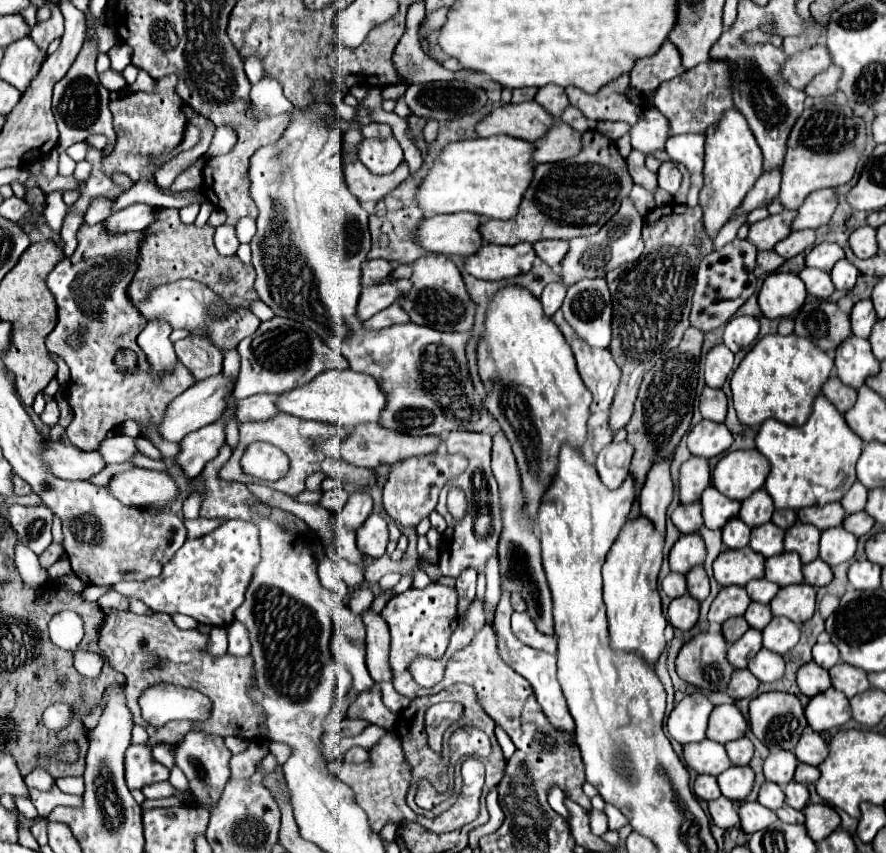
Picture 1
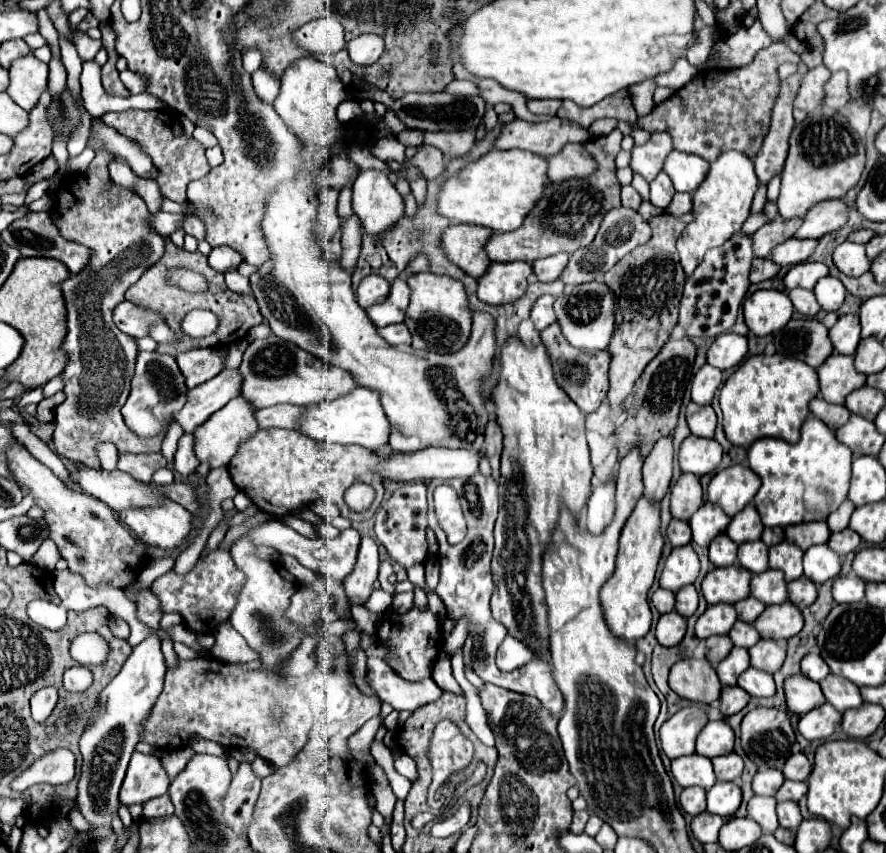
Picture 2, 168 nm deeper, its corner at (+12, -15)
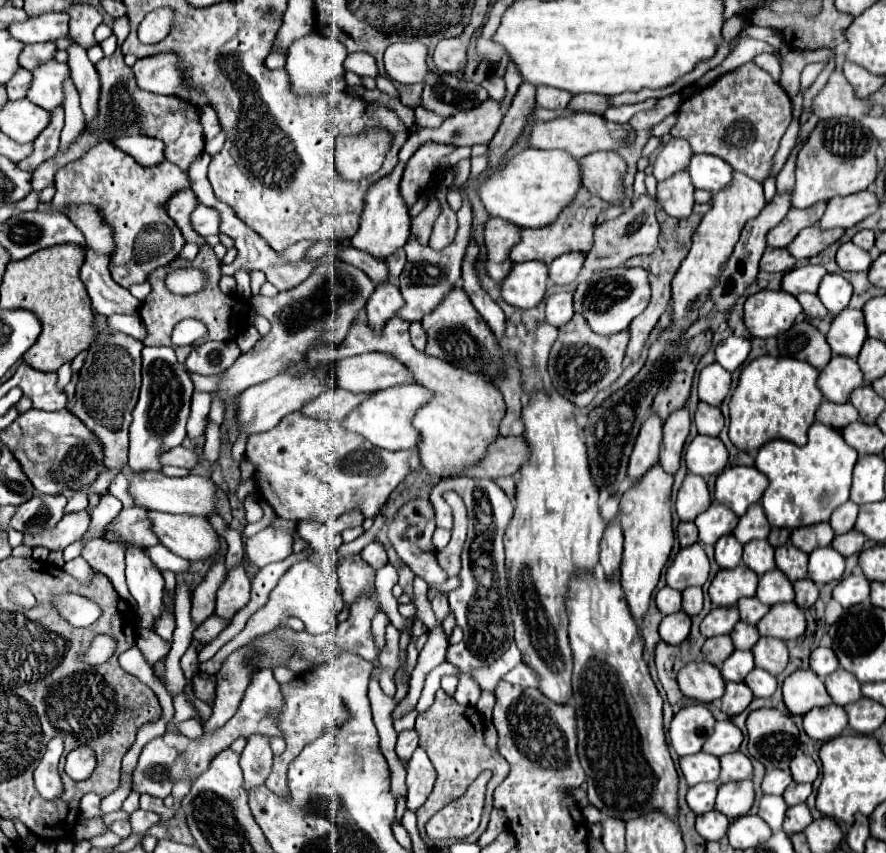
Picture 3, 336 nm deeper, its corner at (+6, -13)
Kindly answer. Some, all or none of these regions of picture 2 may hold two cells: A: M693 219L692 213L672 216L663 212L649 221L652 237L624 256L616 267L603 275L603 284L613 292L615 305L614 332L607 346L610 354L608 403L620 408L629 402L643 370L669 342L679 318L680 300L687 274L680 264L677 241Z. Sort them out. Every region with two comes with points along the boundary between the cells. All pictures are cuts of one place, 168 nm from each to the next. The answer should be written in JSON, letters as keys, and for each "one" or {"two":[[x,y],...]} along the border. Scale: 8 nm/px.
{"A":"one"}

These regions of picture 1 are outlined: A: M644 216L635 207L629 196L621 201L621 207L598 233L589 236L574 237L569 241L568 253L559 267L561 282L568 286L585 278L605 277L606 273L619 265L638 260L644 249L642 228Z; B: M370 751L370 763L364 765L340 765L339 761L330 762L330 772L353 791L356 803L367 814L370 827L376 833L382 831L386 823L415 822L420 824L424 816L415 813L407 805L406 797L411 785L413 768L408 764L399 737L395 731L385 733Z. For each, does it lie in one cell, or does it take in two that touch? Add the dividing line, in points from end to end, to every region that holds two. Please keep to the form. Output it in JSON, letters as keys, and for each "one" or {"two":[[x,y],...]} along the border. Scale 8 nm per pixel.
{"A":"one","B":"one"}

